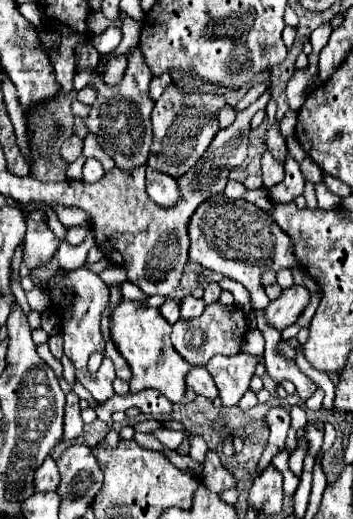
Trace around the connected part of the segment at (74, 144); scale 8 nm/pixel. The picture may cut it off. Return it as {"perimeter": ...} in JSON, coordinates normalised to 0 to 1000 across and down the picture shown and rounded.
{"perimeter":[[[198,262],[170,285],[170,301],[187,316],[204,316],[215,304],[232,301],[232,270],[221,262]]]}

